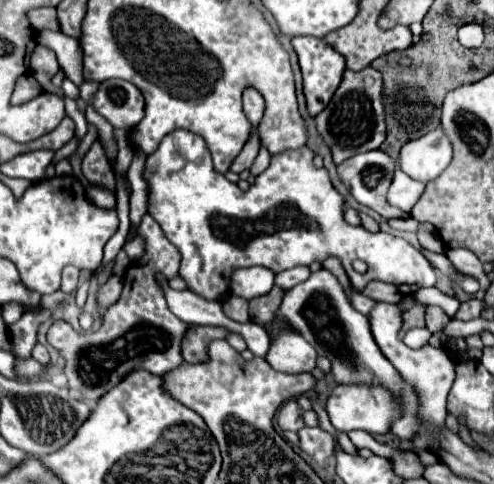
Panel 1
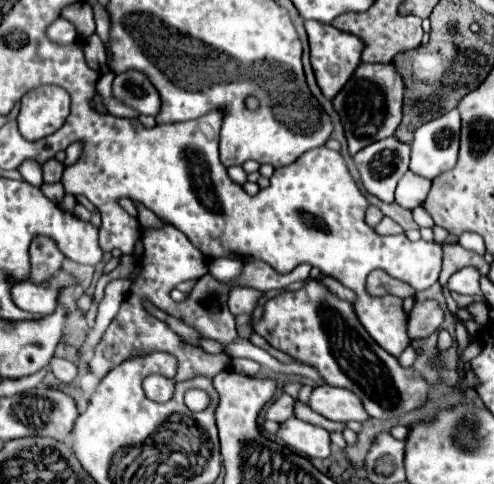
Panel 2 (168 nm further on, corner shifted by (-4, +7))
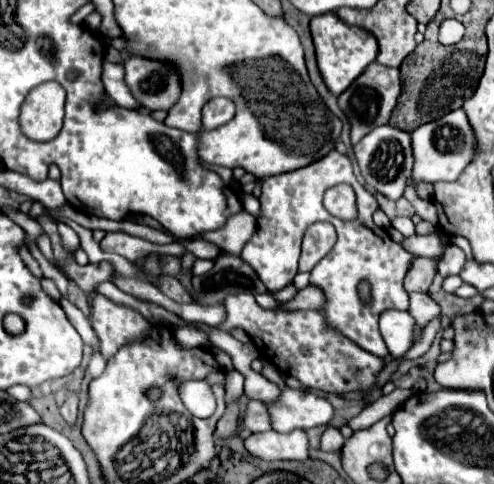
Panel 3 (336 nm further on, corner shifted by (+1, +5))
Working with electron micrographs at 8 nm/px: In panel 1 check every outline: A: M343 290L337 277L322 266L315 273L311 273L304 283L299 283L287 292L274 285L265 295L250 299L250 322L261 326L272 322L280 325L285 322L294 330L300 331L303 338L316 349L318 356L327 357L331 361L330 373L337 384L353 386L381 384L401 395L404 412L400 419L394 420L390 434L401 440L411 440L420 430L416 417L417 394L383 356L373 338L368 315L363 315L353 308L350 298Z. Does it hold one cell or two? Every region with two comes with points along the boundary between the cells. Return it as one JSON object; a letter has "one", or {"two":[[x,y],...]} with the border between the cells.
{"A":{"two":[[285,292],[274,316],[274,321]]}}

